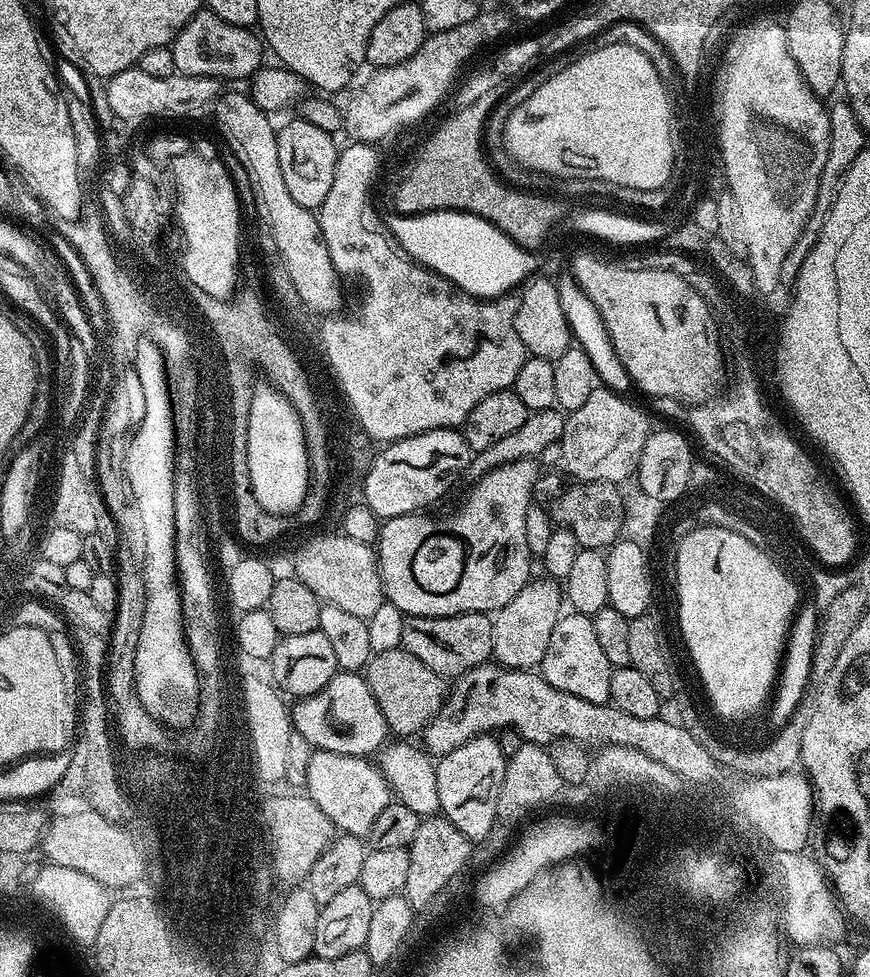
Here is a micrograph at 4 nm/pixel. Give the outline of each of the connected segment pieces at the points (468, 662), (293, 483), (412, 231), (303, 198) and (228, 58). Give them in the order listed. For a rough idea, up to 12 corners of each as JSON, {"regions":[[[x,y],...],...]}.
{"regions":[[[487,612],[410,616],[399,643],[455,678],[493,659]],[[261,392],[246,451],[266,512],[299,513],[314,468],[304,425]],[[469,212],[392,214],[401,249],[471,296],[525,281],[486,264],[486,221]],[[298,118],[279,125],[282,179],[319,210],[334,186],[334,136]],[[201,10],[170,45],[181,76],[247,81],[265,63],[252,28]]]}

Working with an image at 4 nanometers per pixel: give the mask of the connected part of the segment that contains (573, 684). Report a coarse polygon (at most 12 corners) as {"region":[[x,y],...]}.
{"region":[[561,615],[538,669],[544,681],[607,704],[612,664],[592,617]]}

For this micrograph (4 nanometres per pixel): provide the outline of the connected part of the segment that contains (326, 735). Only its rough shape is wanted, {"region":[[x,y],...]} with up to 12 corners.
{"region":[[337,671],[290,713],[313,749],[368,758],[390,734],[365,677]]}

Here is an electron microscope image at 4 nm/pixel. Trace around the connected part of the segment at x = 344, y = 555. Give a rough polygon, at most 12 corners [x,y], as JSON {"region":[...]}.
{"region":[[320,536],[294,575],[323,603],[363,620],[381,615],[377,549]]}

